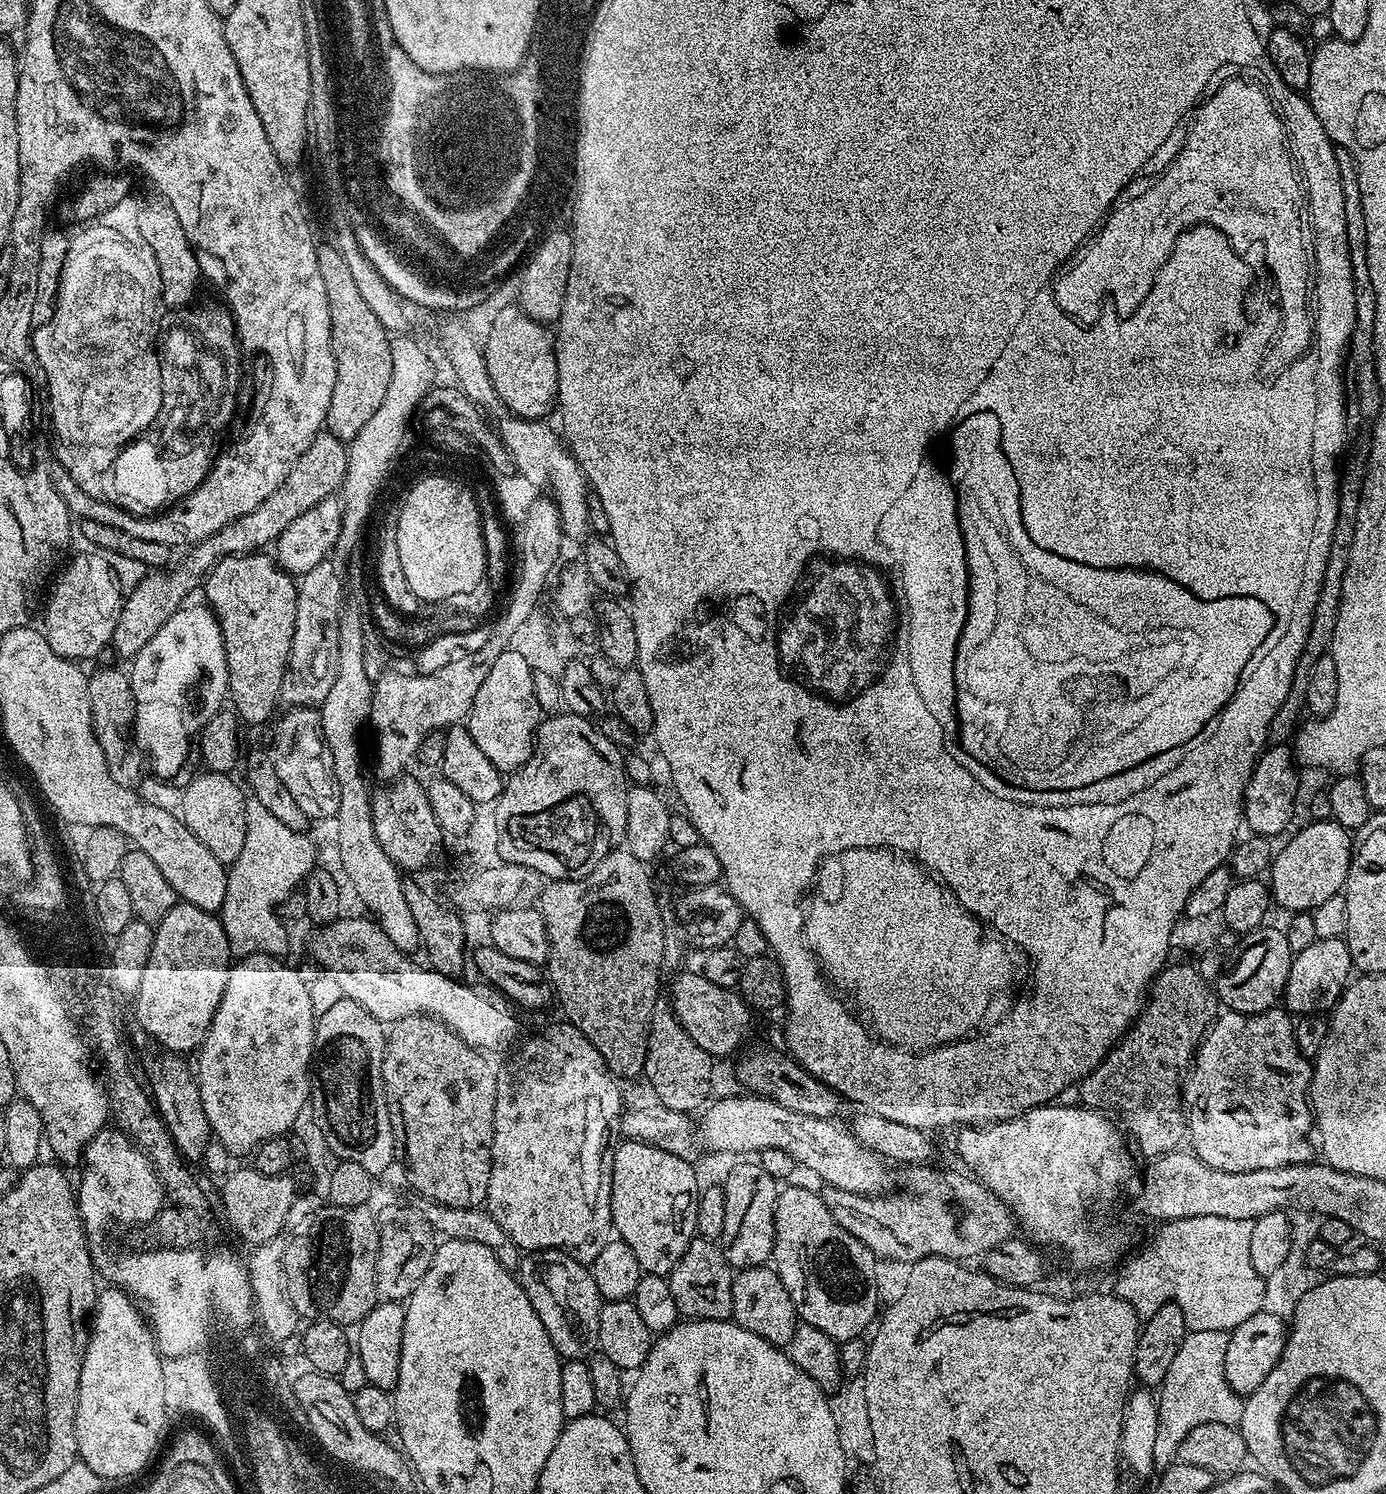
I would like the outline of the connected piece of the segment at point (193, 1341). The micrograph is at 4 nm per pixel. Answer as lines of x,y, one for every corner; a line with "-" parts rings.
105,1126
100,1129
100,1133
91,1140
84,1149
84,1159
82,1161
82,1167
80,1172
80,1184
78,1180
78,1203
80,1205
80,1221
84,1223
84,1234
88,1238
88,1247
92,1253
92,1263
96,1265
98,1269
98,1276
101,1281
107,1282
109,1285
121,1288
122,1291
127,1292
133,1300
139,1302
139,1305
145,1312
146,1319
152,1329
152,1334
156,1338
156,1347
160,1349
161,1353
166,1355
172,1355
176,1352
188,1351
189,1348
203,1344
211,1336
218,1333
229,1333
232,1330
238,1330
240,1333
247,1333
247,1328
254,1324
254,1301
252,1299
252,1276
248,1272
248,1265
236,1252
216,1252
212,1257
207,1260
203,1256
199,1247
188,1248
171,1248
167,1246
158,1246
160,1248
148,1248
145,1252
127,1252
124,1248
115,1248
114,1245
108,1244
108,1231
115,1226
116,1220
120,1224
144,1224
155,1221
157,1216
160,1215
161,1209
166,1204
166,1193
163,1181
160,1180
159,1174
156,1172
155,1166
145,1155
143,1149
137,1145
131,1136
127,1136
126,1133
121,1132
119,1128
115,1126

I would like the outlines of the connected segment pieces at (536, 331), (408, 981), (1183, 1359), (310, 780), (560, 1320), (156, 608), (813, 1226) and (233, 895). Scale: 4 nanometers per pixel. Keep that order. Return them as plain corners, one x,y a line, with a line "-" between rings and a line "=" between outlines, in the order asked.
500,306
495,309
497,318
512,318
508,324
506,336
506,392
498,392
498,398
508,407
514,416
521,416
523,420
544,420
548,415
553,415
558,401
558,362
556,361
556,337
553,329
547,324
539,324
530,318
518,306
=
352,916
349,920
339,918
331,924
325,924
315,929
312,936
312,956
324,967
323,971
332,976
342,986
342,994
345,998
358,1002
374,1018
382,1022
401,1020
407,1016
425,1015
433,1020
440,1020
450,1030
458,1034
471,1048
479,1048
485,1053
493,1054
499,1048
504,1048
516,1036
520,1024
516,1021
517,1009
507,996
502,995
494,987
487,983
463,984
463,979
444,976
432,970
431,967
415,964
411,955
402,953
386,934
375,919
363,920
360,916
=
1222,1330
1188,1332
1174,1362
1158,1388
1158,1434
1154,1437
1156,1468
1163,1470
1173,1463
1176,1448
1186,1434
1202,1423
1218,1422
1232,1428
1239,1425
1244,1400
1226,1382
1226,1346
1228,1333
=
292,706
285,712
288,713
284,717
281,715
275,721
275,724
277,723
276,737
272,740
272,748
270,747
274,770
278,770
278,778
282,778
282,783
286,786
286,790
290,790
290,795
294,798
294,802
298,802
298,807
302,809
302,814
306,814
309,821
331,821
338,810
338,798
340,795
338,794
338,777
334,775
334,758
330,755
330,746
326,746
326,738
322,734
319,711
316,708
=
559,1248
538,1250
521,1255
518,1279
560,1357
564,1360
587,1360
599,1349
598,1318
602,1301
587,1263
575,1260
=
321,431
320,435
306,446
306,454
294,462
294,470
286,474
286,482
270,494
270,498
264,499
259,506
254,506
250,514
242,514
242,518
234,518
218,534
210,534
200,544
191,545
188,557
177,566
173,572
169,570
152,570
144,575
142,582
134,586
134,590
123,597
121,613
118,614
117,626
110,645
115,650
121,661
131,661
133,656
166,626
166,618
170,618
189,599
192,587
199,585
207,577
209,570
222,558
227,556
245,556
247,552
259,552
275,545
276,539
306,510
318,506
327,496
336,496
339,493
346,474
346,462
348,461
348,449
345,441
339,440
333,432
=
792,1186
781,1187
776,1194
771,1263
782,1278
782,1286
786,1286
790,1294
790,1302
794,1302
796,1315
803,1323
822,1330
822,1334
826,1334
831,1340
855,1341
860,1338
855,1336
862,1335
864,1331
867,1333
873,1327
878,1316
880,1300
872,1276
872,1261
877,1256
862,1242
858,1242
854,1234
838,1226
834,1214
830,1214
824,1197
819,1191
811,1192
808,1188
788,1187
=
246,799
246,846
227,869
226,898
218,919
228,939
233,957
283,957
288,948
289,929
280,919
278,909
303,885
308,873
317,867
316,848
308,832
295,832
274,818
262,802

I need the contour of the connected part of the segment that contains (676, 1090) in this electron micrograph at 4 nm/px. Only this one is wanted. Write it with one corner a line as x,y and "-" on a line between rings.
656,1007
650,1022
643,1075
648,1076
648,1084
656,1091
655,1099
659,1103
671,1110
689,1114
695,1113
695,1108
703,1109
713,1095
713,1063
714,1057
702,1050
702,1046
698,1046
698,1042
694,1042
690,1034
686,1034
671,1007

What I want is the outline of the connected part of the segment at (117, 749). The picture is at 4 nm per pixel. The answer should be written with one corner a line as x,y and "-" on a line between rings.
97,667
96,673
88,676
92,725
94,734
98,738
98,746
102,746
102,754
106,758
110,778
114,778
118,786
136,788
140,780
140,764
142,768
142,757
132,735
132,724
136,720
136,703
129,673
125,669
123,672
118,667

